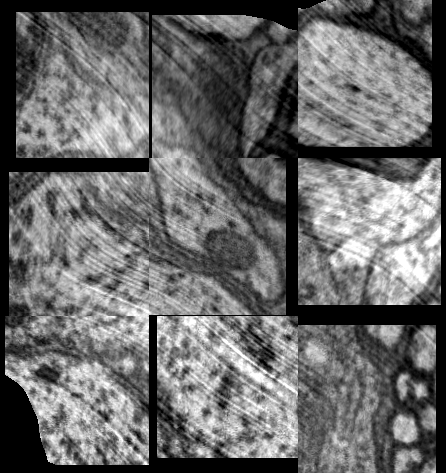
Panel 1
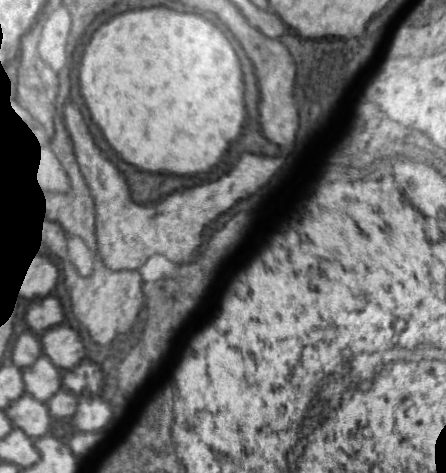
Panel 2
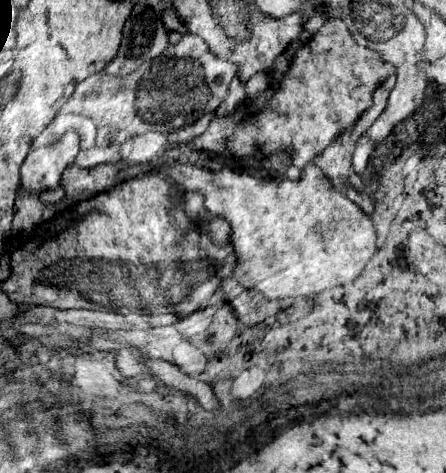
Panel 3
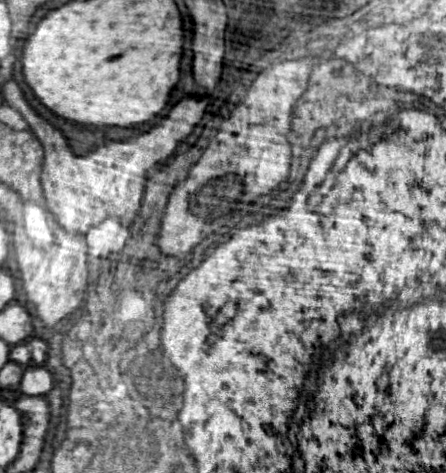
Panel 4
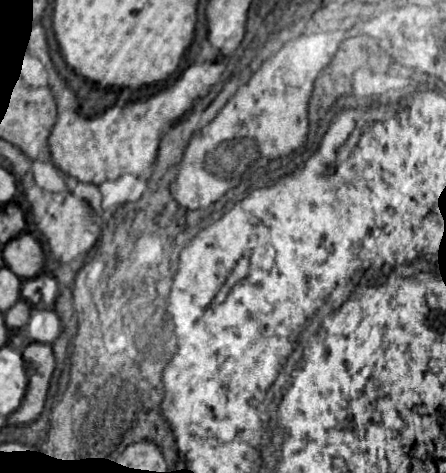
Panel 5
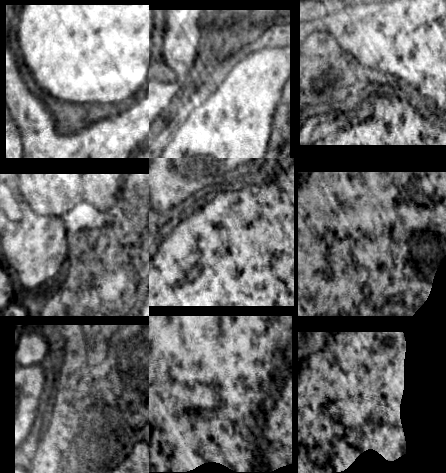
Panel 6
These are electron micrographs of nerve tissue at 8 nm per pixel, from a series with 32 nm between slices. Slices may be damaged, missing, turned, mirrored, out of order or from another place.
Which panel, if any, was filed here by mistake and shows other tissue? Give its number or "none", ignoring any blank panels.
3

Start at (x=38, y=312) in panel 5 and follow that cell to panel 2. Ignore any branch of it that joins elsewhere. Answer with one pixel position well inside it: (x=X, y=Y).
(x=94, y=411)

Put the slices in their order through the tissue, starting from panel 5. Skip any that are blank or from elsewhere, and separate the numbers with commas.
5, 4, 1, 6, 2

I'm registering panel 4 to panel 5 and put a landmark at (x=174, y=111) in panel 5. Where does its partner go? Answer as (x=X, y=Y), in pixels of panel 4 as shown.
(x=160, y=151)

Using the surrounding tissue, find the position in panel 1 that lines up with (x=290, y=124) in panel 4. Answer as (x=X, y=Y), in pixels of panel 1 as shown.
(x=164, y=198)

